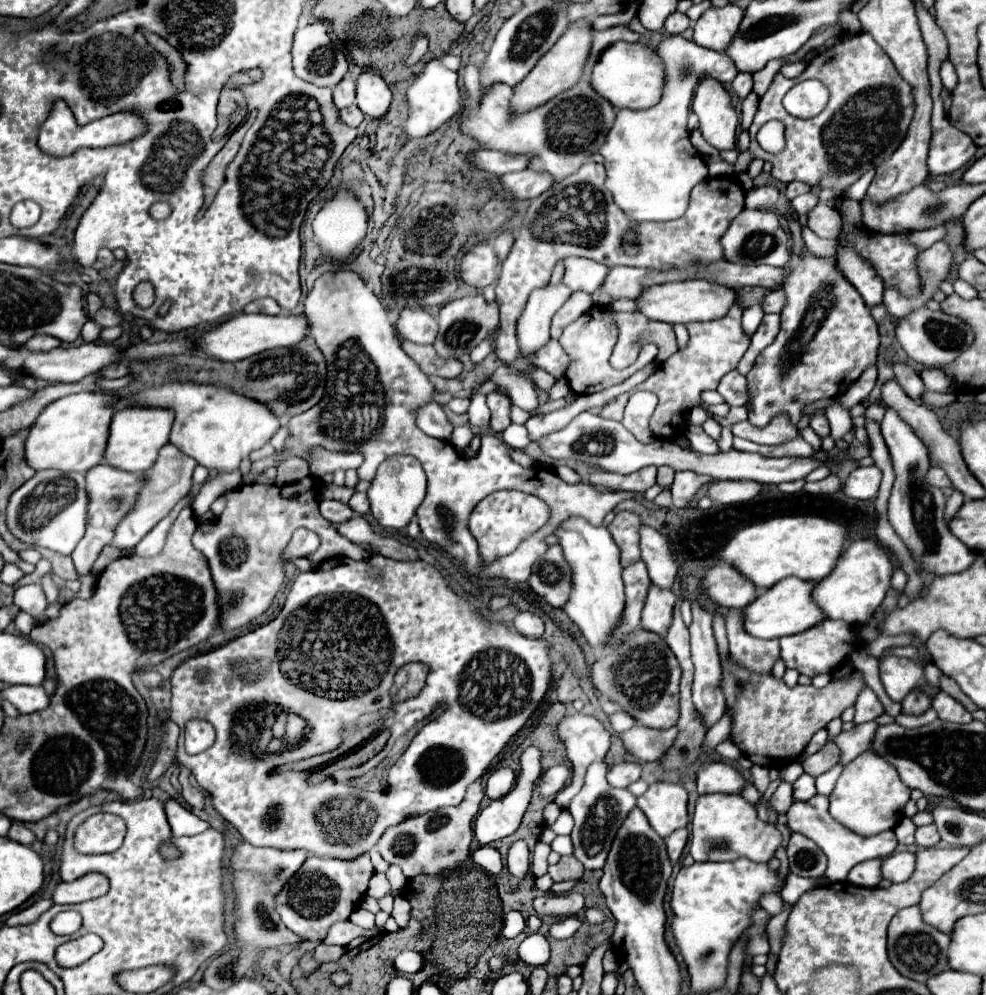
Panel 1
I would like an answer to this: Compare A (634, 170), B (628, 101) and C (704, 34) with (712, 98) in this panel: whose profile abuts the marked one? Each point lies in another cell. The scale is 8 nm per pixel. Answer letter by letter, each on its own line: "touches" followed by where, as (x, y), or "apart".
A: touches (699, 84)
B: apart
C: apart

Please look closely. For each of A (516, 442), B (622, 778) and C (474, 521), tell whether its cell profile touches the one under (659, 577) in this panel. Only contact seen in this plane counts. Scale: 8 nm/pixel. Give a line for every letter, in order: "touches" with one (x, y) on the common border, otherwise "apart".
A: apart
B: apart
C: apart

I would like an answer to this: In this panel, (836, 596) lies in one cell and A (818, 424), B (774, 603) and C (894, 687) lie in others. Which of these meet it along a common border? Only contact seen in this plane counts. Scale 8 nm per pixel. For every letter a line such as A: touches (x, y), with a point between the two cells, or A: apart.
A: apart
B: touches (815, 602)
C: apart

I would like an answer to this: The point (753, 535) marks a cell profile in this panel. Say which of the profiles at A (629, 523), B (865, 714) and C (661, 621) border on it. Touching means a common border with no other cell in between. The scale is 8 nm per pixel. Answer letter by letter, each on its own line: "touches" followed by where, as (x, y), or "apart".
A: apart
B: apart
C: apart

